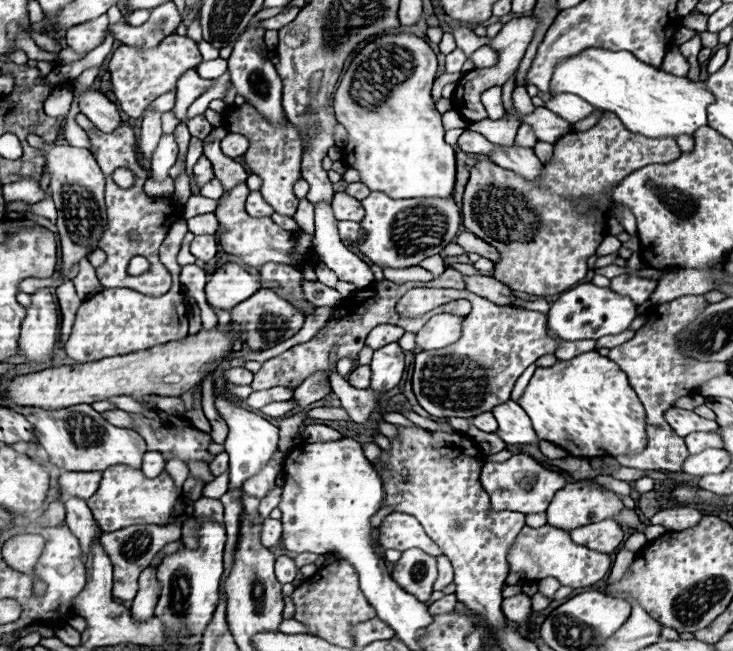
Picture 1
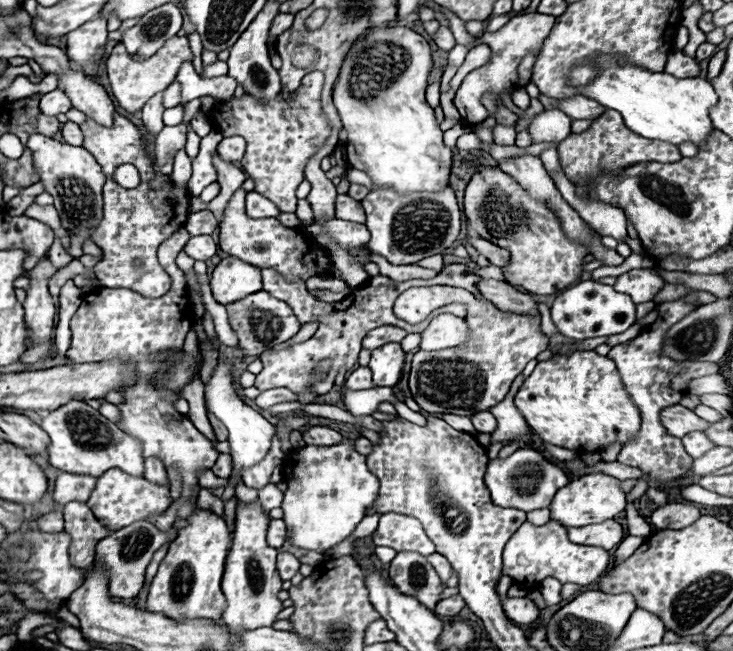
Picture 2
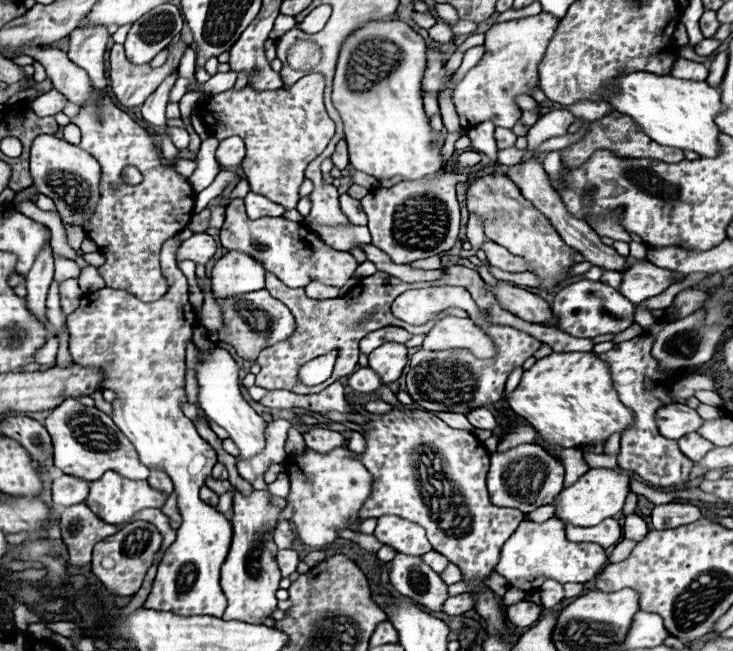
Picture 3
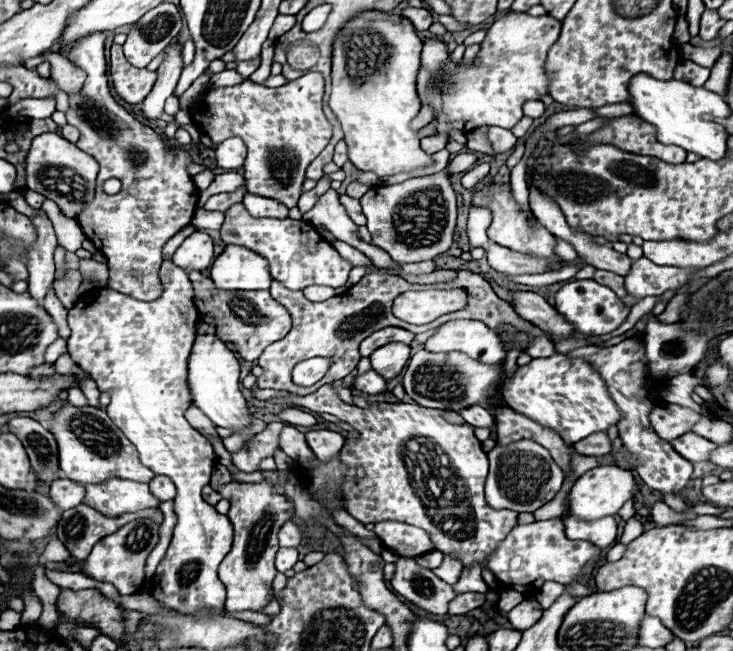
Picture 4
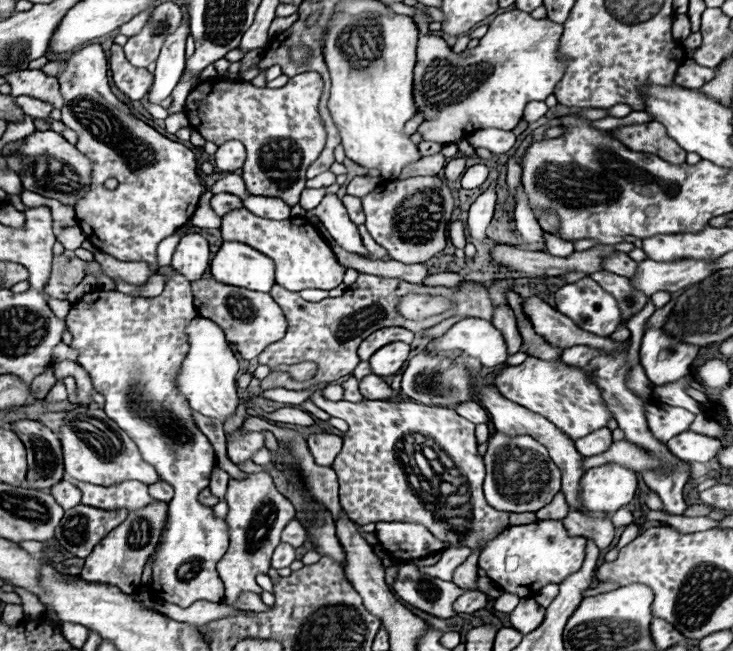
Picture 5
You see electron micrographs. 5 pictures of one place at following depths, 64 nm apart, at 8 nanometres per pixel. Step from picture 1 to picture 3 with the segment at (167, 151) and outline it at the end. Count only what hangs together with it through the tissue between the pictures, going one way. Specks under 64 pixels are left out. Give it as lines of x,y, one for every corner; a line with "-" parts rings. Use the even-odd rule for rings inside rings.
166,126
166,130
162,132
162,138
164,136
170,136
170,140
172,140
172,144
176,146
176,148
186,148
188,146
188,142
190,142
190,136
188,136
188,132
184,130
184,128
176,128
176,126

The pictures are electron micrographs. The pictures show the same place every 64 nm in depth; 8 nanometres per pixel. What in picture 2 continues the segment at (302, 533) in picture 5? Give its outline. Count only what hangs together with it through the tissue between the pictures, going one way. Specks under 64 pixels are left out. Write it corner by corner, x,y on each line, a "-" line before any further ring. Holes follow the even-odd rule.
270,520
268,524
268,532
266,532
266,542
272,548
282,548
286,540
286,528
284,528
284,520

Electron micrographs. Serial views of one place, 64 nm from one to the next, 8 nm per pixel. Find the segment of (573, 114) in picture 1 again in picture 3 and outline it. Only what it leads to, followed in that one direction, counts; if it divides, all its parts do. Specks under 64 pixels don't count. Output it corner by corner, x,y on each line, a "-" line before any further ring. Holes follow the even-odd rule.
580,100
580,102
574,102
574,104
566,106
566,110
572,112
574,116
586,120
586,122
594,122
594,120
604,118
608,112
612,112
612,106
608,106
608,104
604,104
604,102

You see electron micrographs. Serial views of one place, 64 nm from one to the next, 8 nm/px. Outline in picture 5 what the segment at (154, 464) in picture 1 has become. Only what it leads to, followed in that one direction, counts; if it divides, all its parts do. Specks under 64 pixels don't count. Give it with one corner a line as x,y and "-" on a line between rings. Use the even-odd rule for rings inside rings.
158,480
156,484
152,484
152,486
150,486
150,494
152,494
152,498
154,498
154,500
170,502
170,500
172,500
172,496
174,496
174,488
172,488
168,482

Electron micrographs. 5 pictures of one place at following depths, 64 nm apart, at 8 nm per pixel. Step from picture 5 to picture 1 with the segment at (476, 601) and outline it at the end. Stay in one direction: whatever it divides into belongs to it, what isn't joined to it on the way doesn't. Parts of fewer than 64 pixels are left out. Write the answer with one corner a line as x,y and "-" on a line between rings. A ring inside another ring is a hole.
448,594
448,596
444,596
444,598
440,598
440,600
436,600
436,602
432,602
430,606
428,606
428,612
432,614
432,616
436,616
438,612
452,612
454,610
454,606
456,606
456,596
454,594

